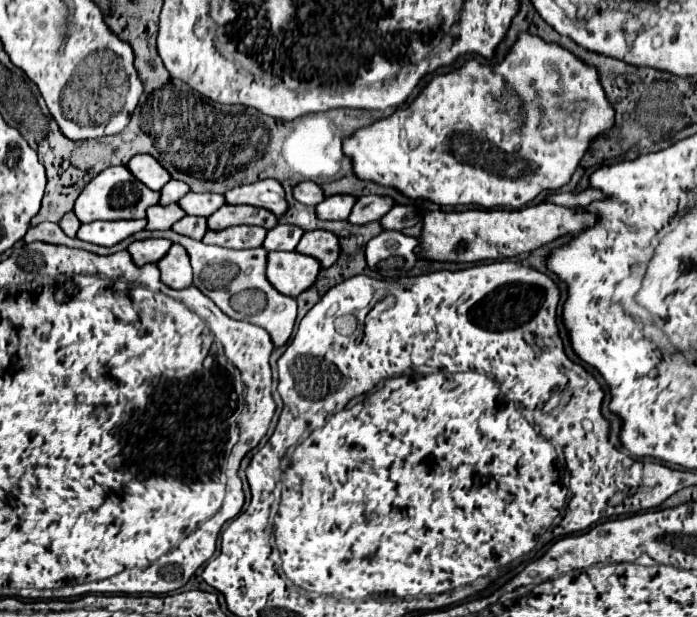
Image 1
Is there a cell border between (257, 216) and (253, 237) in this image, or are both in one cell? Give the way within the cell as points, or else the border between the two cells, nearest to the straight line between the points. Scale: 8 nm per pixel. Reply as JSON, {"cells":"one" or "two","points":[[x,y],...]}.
{"cells":"two","points":[[208,230],[219,231],[222,229],[229,229],[230,227],[235,227],[236,225],[260,226],[264,227],[264,229],[267,230]]}

